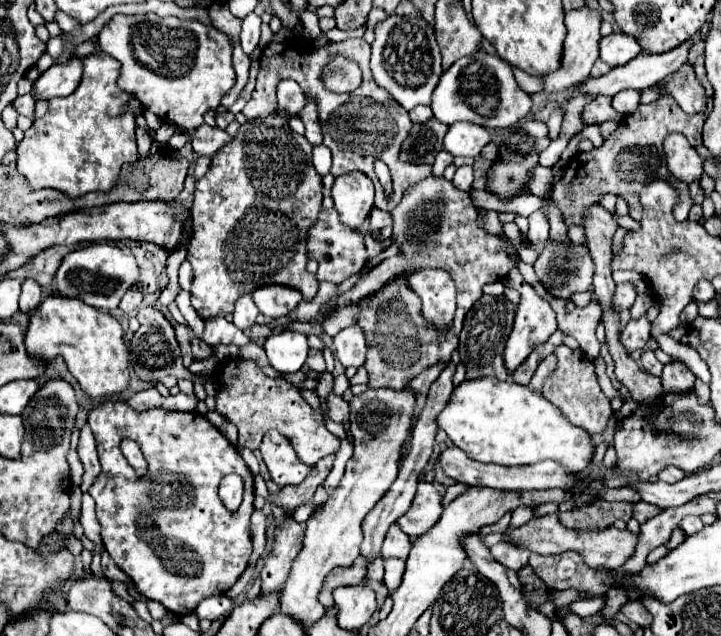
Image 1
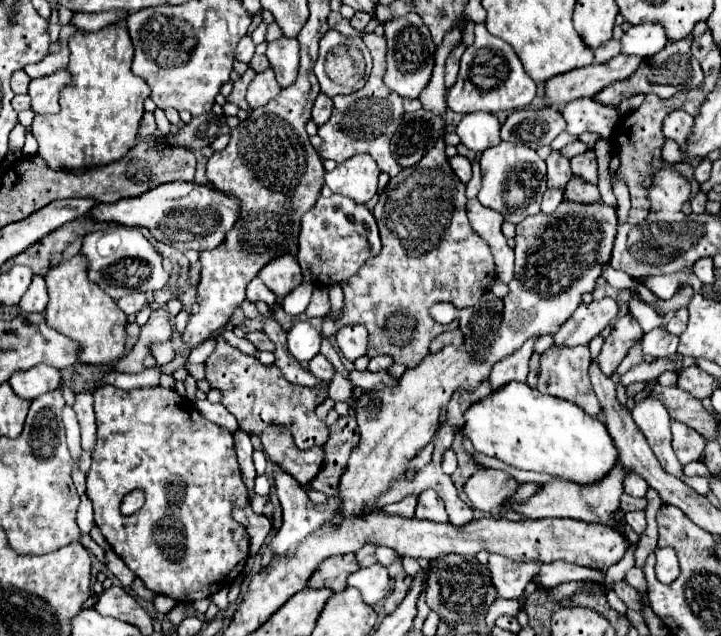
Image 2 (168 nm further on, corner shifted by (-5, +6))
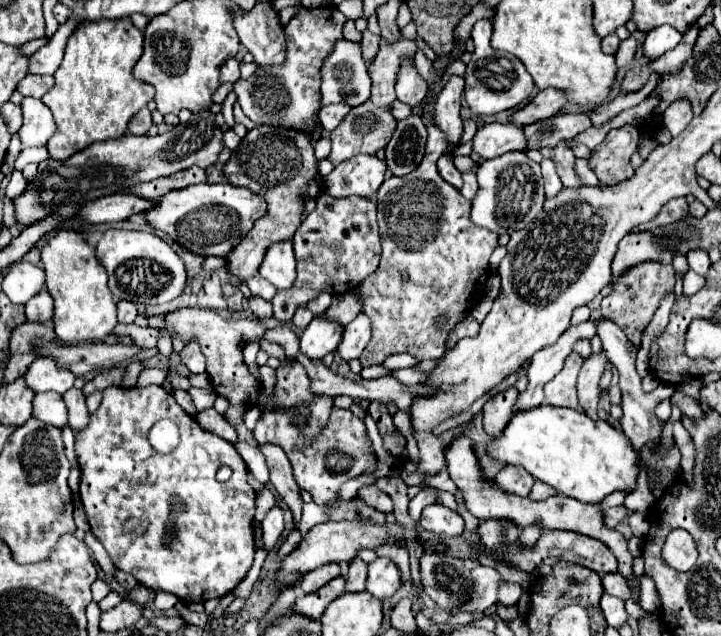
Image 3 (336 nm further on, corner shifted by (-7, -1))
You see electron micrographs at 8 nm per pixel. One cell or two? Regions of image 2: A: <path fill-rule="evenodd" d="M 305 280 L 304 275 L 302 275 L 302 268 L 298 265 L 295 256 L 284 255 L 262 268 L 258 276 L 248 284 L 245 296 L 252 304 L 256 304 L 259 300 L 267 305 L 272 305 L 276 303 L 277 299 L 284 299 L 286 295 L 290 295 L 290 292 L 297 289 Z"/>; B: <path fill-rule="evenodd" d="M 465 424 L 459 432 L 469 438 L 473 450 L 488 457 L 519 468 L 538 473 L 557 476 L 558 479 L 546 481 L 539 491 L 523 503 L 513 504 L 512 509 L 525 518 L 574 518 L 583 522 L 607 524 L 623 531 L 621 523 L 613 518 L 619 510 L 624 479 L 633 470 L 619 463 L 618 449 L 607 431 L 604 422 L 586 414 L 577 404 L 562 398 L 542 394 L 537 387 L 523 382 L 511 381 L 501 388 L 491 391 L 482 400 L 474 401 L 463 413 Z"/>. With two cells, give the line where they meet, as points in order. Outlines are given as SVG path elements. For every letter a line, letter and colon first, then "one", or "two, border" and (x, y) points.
A: two, border (257, 276), (266, 287), (277, 298)
B: two, border (618, 463), (602, 477), (590, 483), (578, 483), (569, 479), (558, 478)

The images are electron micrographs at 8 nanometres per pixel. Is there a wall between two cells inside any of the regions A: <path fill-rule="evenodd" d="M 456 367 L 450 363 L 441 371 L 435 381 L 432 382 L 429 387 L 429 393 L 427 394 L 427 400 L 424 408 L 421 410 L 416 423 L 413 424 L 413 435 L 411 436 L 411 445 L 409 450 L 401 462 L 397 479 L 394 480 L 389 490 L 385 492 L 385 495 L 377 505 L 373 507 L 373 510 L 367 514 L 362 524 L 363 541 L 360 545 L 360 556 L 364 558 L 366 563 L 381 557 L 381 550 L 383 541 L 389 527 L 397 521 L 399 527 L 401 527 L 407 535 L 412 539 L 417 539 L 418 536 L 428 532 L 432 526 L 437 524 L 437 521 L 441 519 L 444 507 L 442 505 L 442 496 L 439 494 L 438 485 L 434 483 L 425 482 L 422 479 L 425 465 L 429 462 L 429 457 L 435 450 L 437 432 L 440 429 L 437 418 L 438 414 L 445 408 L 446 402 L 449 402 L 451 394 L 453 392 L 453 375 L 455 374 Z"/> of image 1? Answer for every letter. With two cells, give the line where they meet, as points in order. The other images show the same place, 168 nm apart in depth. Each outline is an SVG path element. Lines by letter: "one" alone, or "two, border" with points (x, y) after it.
A: two, border (420, 479), (417, 482), (414, 498), (410, 506), (395, 520)

